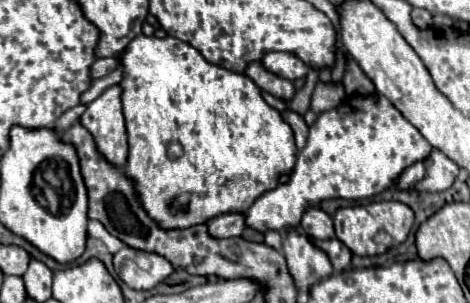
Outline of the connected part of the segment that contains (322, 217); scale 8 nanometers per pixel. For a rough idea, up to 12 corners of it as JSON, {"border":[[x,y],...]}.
{"border":[[318,207],[304,213],[300,227],[308,237],[332,239],[332,219]]}

